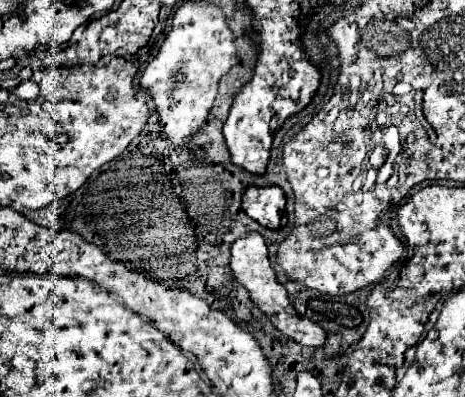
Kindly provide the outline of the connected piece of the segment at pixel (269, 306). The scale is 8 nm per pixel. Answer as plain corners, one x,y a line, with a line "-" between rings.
249,232
247,236
243,238
237,238
233,244
231,244
231,260
229,260
229,266
233,270
233,276
235,280
247,288
247,292
251,294
251,300
259,306
259,310
273,322
273,326
285,334
289,340
301,344
301,346
323,346
325,344
325,330
321,326
317,326
315,322
311,322
309,318
305,316
299,316
289,298
287,298
287,292
285,288
277,282
275,278
275,272
267,260
267,244
263,240
263,236
259,232

